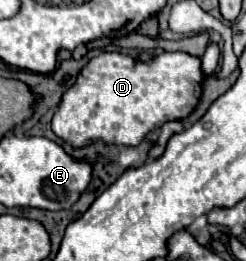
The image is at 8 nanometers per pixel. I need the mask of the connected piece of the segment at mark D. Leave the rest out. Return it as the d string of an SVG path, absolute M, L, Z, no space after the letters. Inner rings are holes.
M104 51L80 69L76 83L62 95L52 119L52 131L76 147L96 139L114 145L138 145L166 121L188 117L198 105L202 81L200 59L182 51L164 51L152 63Z

